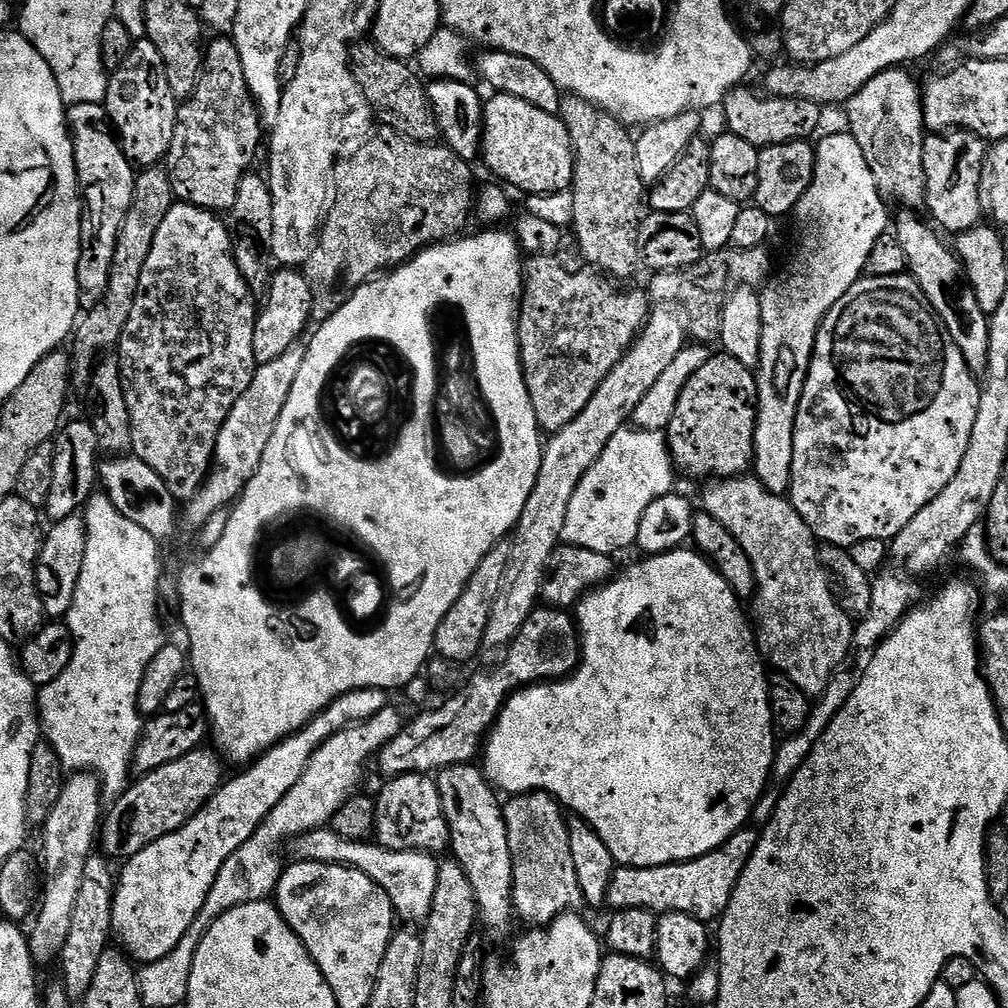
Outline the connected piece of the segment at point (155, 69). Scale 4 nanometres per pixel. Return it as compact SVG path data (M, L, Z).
M140 38L133 43L130 54L126 54L126 62L108 77L103 105L108 110L120 149L131 164L143 170L165 159L174 138L178 101L170 90L170 82L166 82L166 66L154 42Z

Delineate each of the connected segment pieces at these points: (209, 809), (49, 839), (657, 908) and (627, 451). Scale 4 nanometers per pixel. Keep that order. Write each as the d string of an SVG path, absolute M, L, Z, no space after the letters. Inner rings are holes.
M359 688L353 692L342 694L334 698L314 717L309 724L302 726L294 734L290 734L282 742L278 742L270 750L256 757L236 777L225 779L220 789L212 795L174 834L166 834L166 838L158 838L158 842L150 842L146 850L134 854L119 869L116 881L116 893L112 903L112 935L115 945L120 948L128 958L135 963L146 965L164 958L182 940L182 935L190 928L194 918L198 916L198 910L202 910L202 902L206 902L206 894L210 894L210 886L214 886L214 878L218 878L218 870L226 866L226 858L242 846L242 842L250 842L250 838L258 830L258 826L274 810L278 804L294 788L298 778L306 770L310 758L334 734L338 734L344 728L351 728L353 724L360 724L363 720L374 718L383 708L389 707L389 693L382 688Z
M73 772L64 781L62 795L50 818L42 825L44 832L44 858L42 854L42 899L35 913L32 932L27 933L28 948L37 965L43 966L59 957L66 946L66 934L70 934L70 921L78 890L82 886L82 869L94 855L94 845L102 823L102 789L100 780L93 772ZM93 844L93 848L92 848Z
M745 826L722 846L693 860L653 868L617 867L610 882L607 907L612 912L645 908L657 914L681 912L705 922L719 921L726 906L730 906L738 878L742 870L746 870L746 862L750 862L759 841L760 832L755 827Z
M625 426L610 438L606 450L586 470L574 498L570 498L570 511L566 513L566 526L562 526L563 543L582 546L582 550L598 550L598 554L612 556L623 548L632 548L638 538L638 526L646 506L658 498L669 495L672 488L672 453L668 451L668 437L664 432L651 432L635 426Z

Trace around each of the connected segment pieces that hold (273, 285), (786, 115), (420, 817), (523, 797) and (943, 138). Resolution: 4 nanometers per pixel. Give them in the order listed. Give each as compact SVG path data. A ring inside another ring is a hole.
M286 267L273 271L264 298L259 305L254 326L254 358L257 365L274 362L274 358L282 358L290 346L301 343L300 335L309 331L308 324L312 320L310 282L306 282L303 271Z
M748 87L732 89L722 105L724 120L728 123L725 124L727 131L738 134L738 138L746 138L746 142L761 149L778 146L782 142L811 141L821 131L819 130L821 105L798 98L778 98L760 90L755 92Z
M415 772L405 776L394 776L380 793L375 793L376 831L375 843L391 852L426 851L440 854L450 844L450 833L446 814L442 810L442 798L431 775Z
M522 792L511 797L503 805L506 818L506 834L510 838L510 858L514 878L512 879L512 902L514 912L528 926L543 926L557 920L563 912L579 909L582 890L578 886L578 874L574 870L574 858L570 854L570 834L565 809L549 792Z
M949 130L925 135L922 150L922 166L926 166L924 199L927 207L932 207L931 219L945 233L965 232L985 219L986 200L982 195L982 173L986 168L985 160L989 151L989 145L972 132Z

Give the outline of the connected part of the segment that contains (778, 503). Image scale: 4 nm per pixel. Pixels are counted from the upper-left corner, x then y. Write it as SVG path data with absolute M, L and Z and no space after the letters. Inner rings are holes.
M754 474L716 478L709 484L712 485L704 492L703 511L718 518L718 522L722 522L722 526L726 526L726 530L730 530L730 534L738 538L738 546L746 550L746 558L750 558L754 566L756 594L750 607L754 617L756 646L761 657L771 667L773 664L777 673L788 676L790 682L794 682L794 686L798 686L798 690L802 690L810 698L822 695L830 678L849 659L848 652L853 651L854 620L844 613L842 606L838 606L834 598L828 575L820 561L816 535L812 533L810 526L806 526L802 514L798 514L791 499L774 494L769 488L762 486L762 482Z

